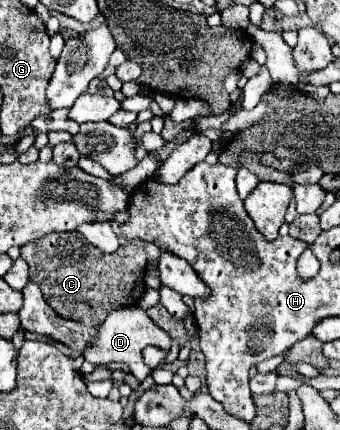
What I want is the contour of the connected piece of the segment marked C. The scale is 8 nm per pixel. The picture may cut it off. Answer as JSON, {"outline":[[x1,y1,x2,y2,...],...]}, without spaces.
{"outline":[[77,231,51,233,39,241,23,245,21,257,29,263,29,279,41,287,53,311,89,327,97,327,111,307,137,303,145,291,143,277,147,269,147,253,135,243,105,255]]}

